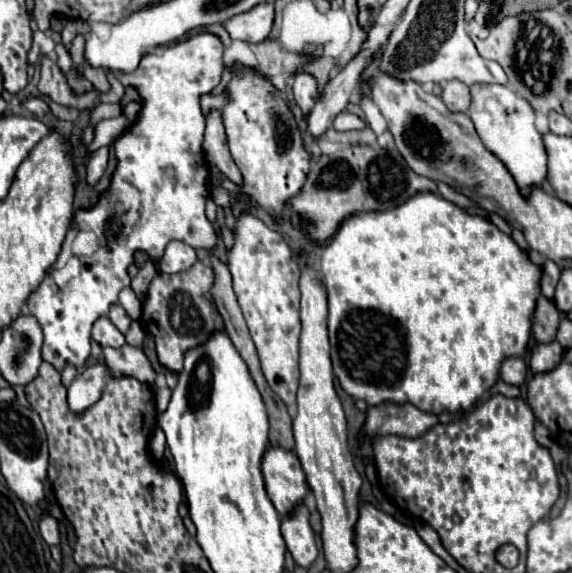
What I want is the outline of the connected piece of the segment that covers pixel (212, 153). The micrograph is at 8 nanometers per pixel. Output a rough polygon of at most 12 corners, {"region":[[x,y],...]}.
{"region":[[221,110],[207,116],[203,150],[209,164],[241,184]]}

